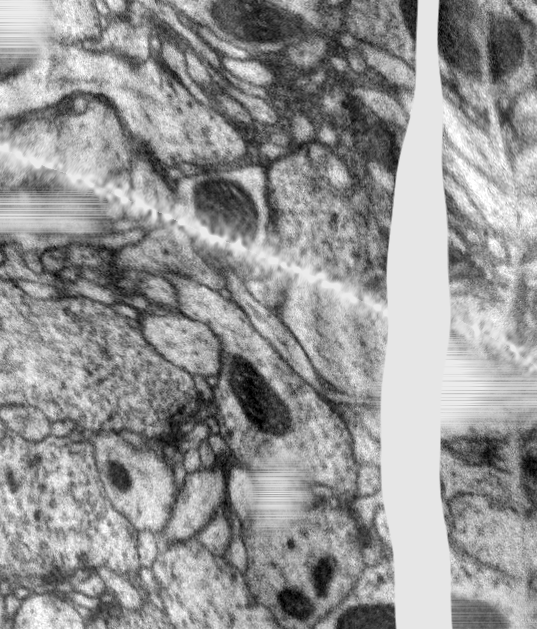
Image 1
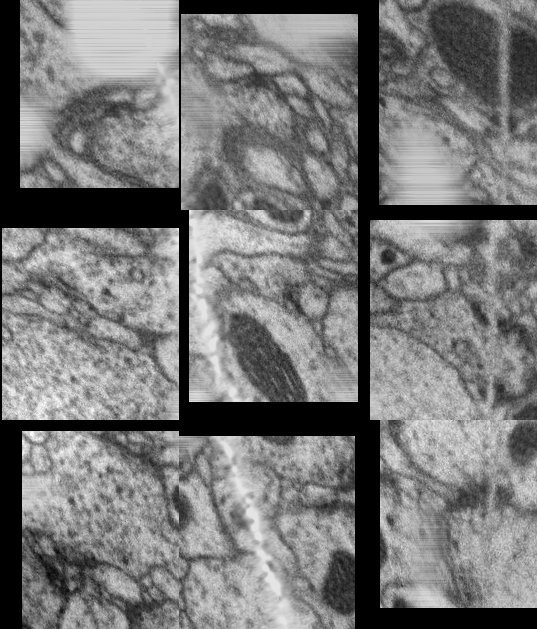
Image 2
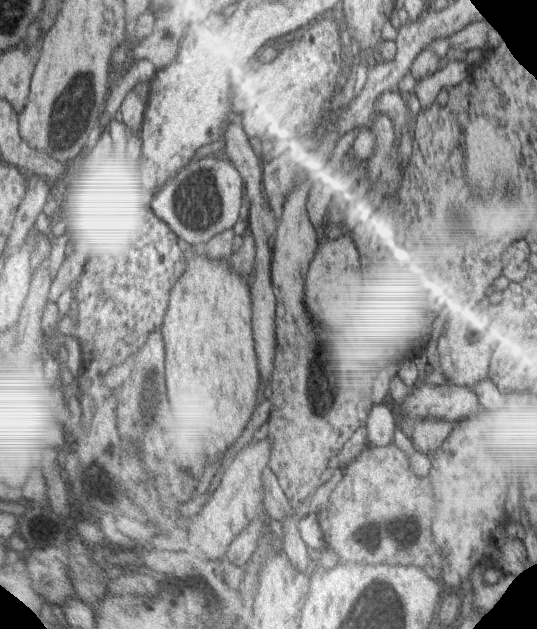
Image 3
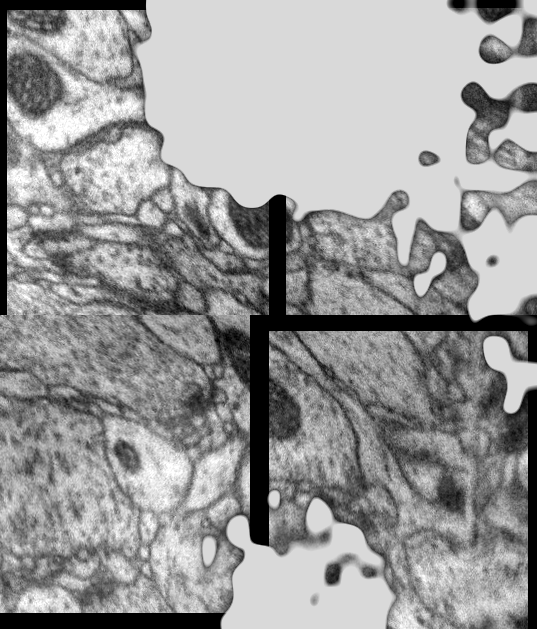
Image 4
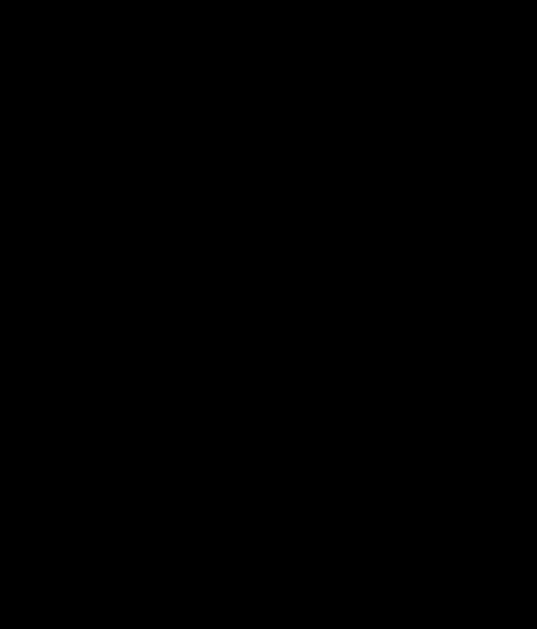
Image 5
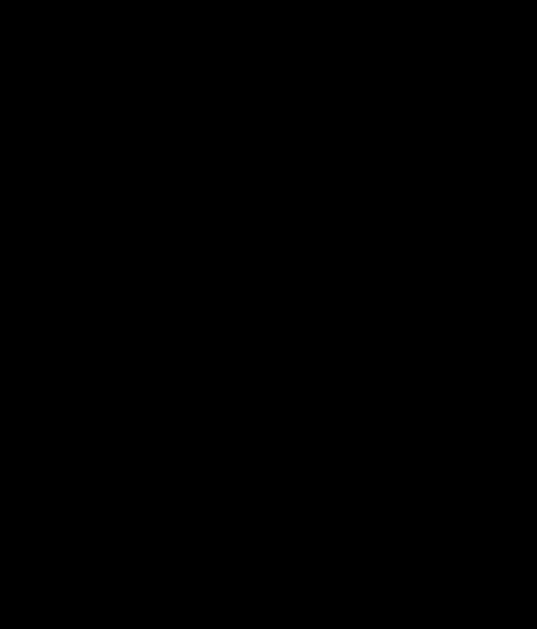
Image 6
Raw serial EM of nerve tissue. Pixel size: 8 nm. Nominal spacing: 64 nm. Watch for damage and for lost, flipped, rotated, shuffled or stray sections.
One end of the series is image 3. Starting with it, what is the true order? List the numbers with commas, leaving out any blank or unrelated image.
3, 1, 4, 2

